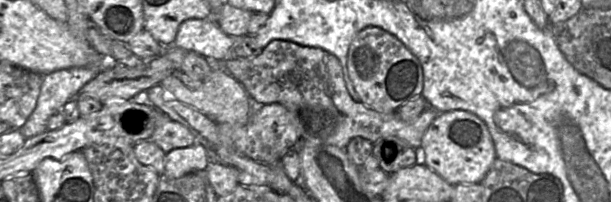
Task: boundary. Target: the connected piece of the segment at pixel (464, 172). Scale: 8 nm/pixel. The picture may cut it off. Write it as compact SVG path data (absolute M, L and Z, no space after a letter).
M463 110L441 112L425 131L416 150L416 164L424 163L452 185L481 182L497 159L486 123L477 115Z

